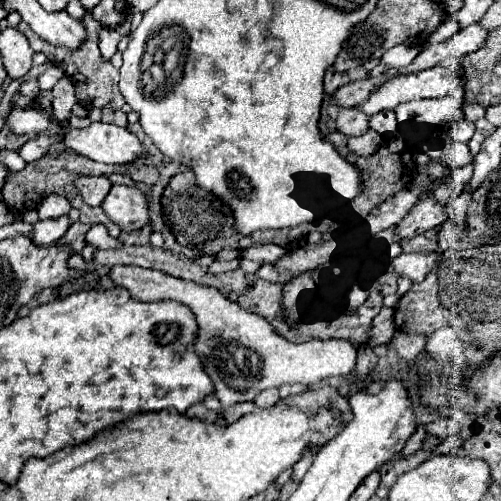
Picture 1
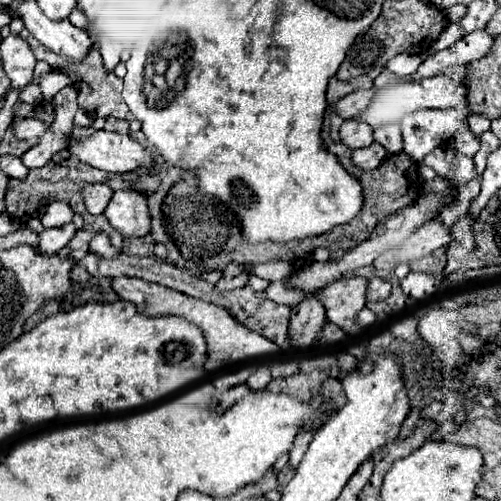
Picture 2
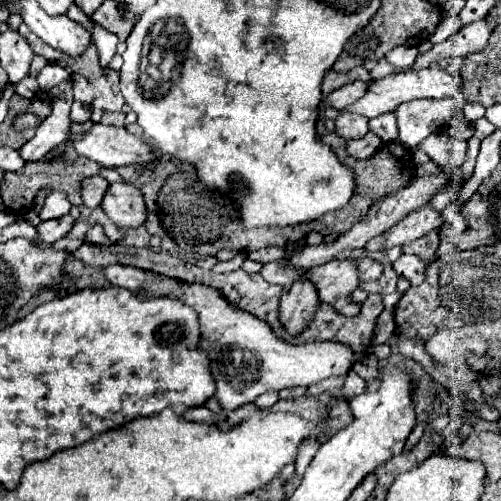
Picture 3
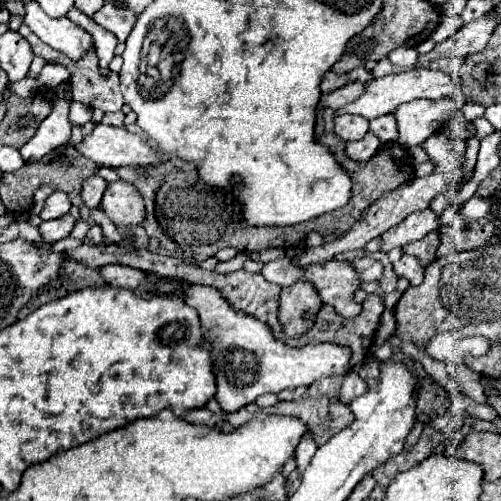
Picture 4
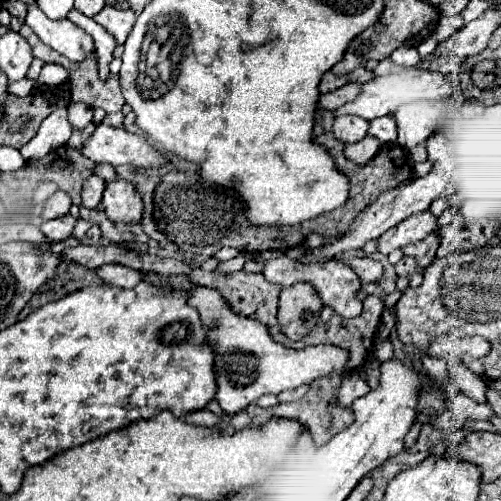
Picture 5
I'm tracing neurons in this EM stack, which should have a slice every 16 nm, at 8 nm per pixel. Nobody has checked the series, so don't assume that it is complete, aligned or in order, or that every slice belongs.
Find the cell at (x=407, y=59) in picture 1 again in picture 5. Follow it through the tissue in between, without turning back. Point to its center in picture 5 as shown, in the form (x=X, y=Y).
(x=408, y=57)

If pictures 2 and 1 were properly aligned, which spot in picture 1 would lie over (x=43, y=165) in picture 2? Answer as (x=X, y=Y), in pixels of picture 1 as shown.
(x=40, y=158)

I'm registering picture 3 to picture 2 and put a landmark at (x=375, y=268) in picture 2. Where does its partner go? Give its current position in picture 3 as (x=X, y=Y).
(x=367, y=249)

